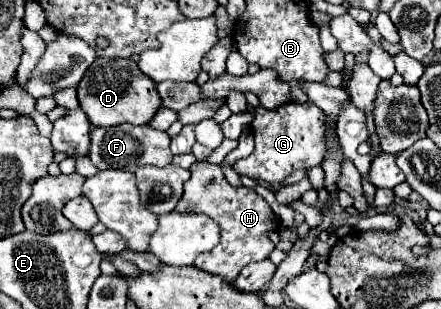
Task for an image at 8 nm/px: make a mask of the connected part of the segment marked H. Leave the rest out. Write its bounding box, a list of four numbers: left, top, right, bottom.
[177,161,279,283]

